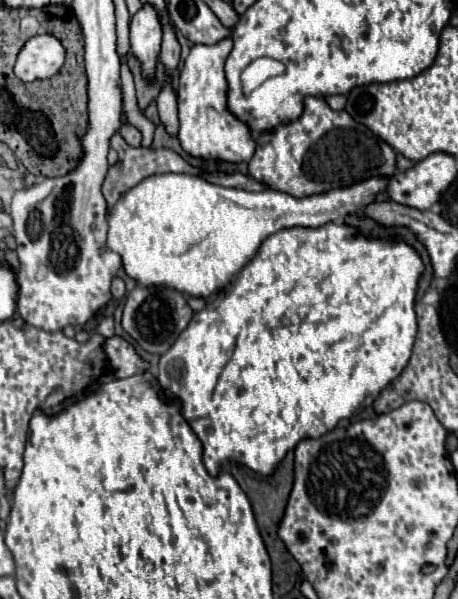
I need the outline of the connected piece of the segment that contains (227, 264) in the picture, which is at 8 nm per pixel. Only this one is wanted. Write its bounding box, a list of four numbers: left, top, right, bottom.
[105,173,387,297]

